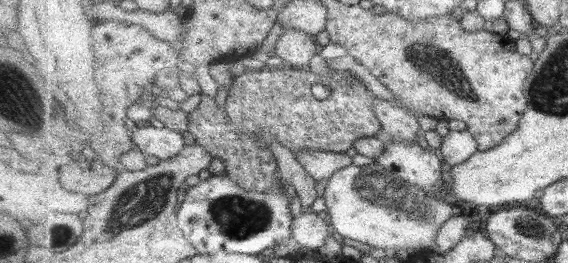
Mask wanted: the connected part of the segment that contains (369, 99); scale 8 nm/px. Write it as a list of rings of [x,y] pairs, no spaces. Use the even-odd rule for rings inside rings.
[[[286,65],[280,67],[266,67],[261,70],[253,70],[253,71],[245,71],[240,76],[237,76],[235,79],[235,83],[233,83],[232,88],[229,91],[229,95],[226,97],[225,101],[225,111],[221,112],[217,109],[215,104],[215,97],[211,95],[205,95],[203,93],[200,94],[199,107],[196,107],[191,112],[189,112],[189,131],[186,133],[191,142],[199,143],[201,146],[205,147],[214,158],[218,158],[223,161],[223,165],[225,165],[225,175],[227,175],[232,182],[234,182],[237,186],[241,187],[243,190],[247,191],[256,191],[257,193],[266,193],[267,189],[272,189],[273,187],[281,187],[283,183],[281,183],[281,178],[278,174],[277,161],[273,160],[272,154],[268,154],[264,149],[264,145],[260,142],[262,149],[257,149],[254,147],[254,142],[250,139],[253,138],[253,135],[261,135],[261,134],[271,134],[276,137],[277,141],[285,148],[288,148],[293,154],[301,153],[305,149],[308,151],[331,151],[333,153],[345,153],[349,152],[352,148],[354,148],[357,139],[362,139],[365,137],[374,137],[381,136],[382,132],[382,124],[378,119],[378,115],[374,111],[374,103],[375,98],[374,95],[369,92],[369,89],[363,85],[363,81],[358,79],[357,77],[349,74],[349,71],[345,70],[335,70],[335,72],[331,72],[329,76],[319,76],[313,72],[313,70],[297,70],[293,67],[288,67]],[[320,83],[325,84],[330,87],[331,95],[329,97],[319,100],[313,97],[313,84]]]

